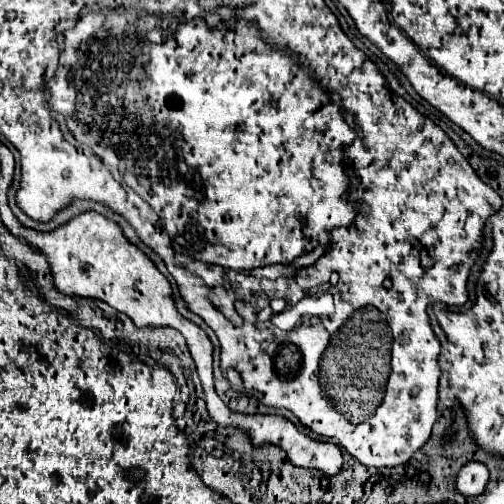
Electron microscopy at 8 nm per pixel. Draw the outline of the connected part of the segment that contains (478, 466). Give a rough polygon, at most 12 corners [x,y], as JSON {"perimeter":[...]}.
{"perimeter":[[469,461],[457,475],[456,489],[465,497],[485,491],[487,467]]}

